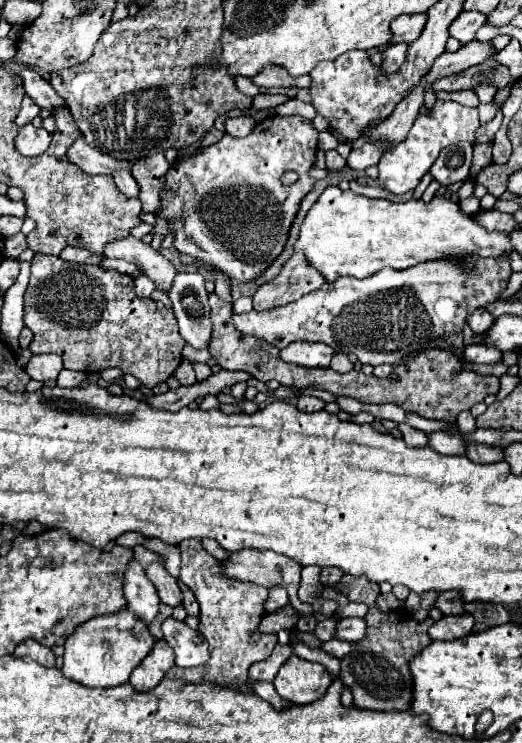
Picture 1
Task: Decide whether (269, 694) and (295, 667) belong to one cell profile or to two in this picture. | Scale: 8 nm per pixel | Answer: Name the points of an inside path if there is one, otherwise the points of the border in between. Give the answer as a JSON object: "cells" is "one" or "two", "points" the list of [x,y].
{"cells":"two","points":[[273,682],[274,686],[276,687],[276,690],[278,691],[278,694],[280,694],[281,696],[281,699],[284,702],[287,702],[289,705]]}

